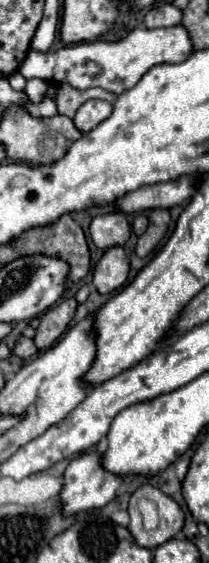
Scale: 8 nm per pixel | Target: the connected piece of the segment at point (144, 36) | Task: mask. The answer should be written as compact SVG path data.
M180 23L166 29L148 29L148 27L136 27L130 31L122 41L106 43L106 41L94 41L94 43L80 43L72 47L62 47L58 51L50 53L38 53L30 51L22 67L18 69L26 79L38 77L44 81L54 83L70 83L76 89L88 89L88 87L102 87L116 95L124 93L126 89L134 87L142 75L146 75L154 65L158 63L182 63L192 55L192 39L188 35L188 29Z

